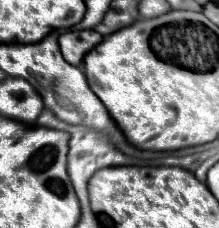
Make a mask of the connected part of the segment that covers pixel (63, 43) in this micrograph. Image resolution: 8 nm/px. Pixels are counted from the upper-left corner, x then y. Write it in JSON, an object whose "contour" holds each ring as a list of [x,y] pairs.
{"contour":[[[82,30],[82,32],[64,32],[60,34],[58,42],[60,42],[60,50],[62,56],[68,64],[72,66],[80,66],[84,56],[102,40],[102,36],[96,30]]]}

